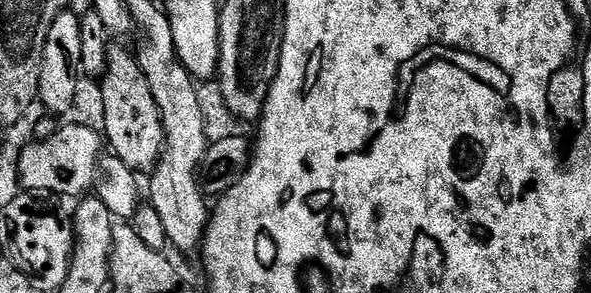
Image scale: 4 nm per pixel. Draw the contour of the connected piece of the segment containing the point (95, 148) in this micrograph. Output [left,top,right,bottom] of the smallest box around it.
[18,124,104,199]

